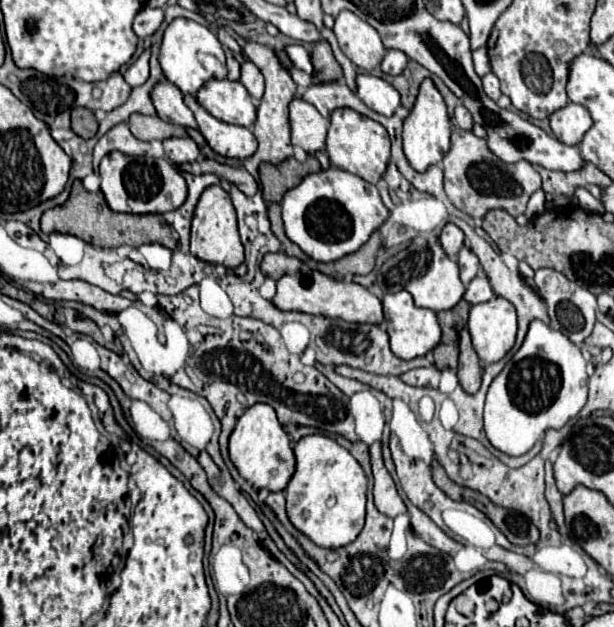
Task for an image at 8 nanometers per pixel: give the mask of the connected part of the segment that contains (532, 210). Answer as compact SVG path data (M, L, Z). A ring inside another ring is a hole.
M543 189L536 191L529 199L525 215L529 220L545 212L545 192Z

